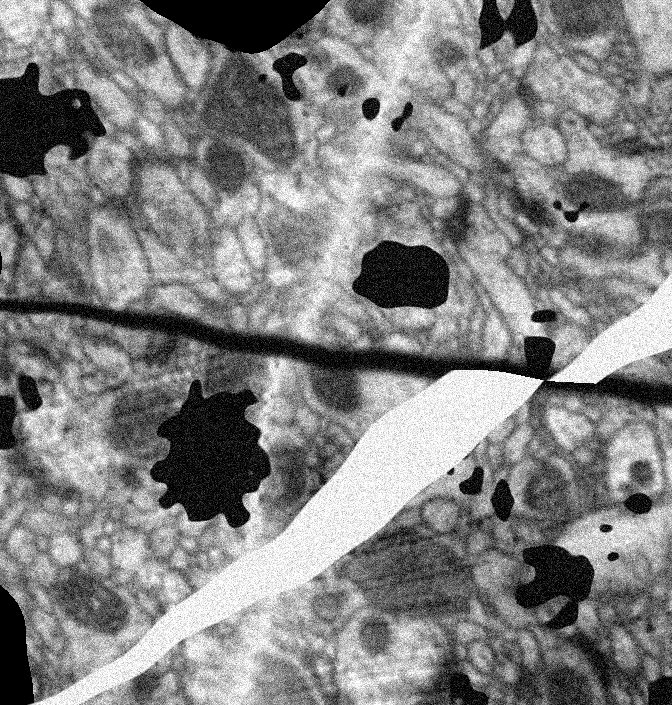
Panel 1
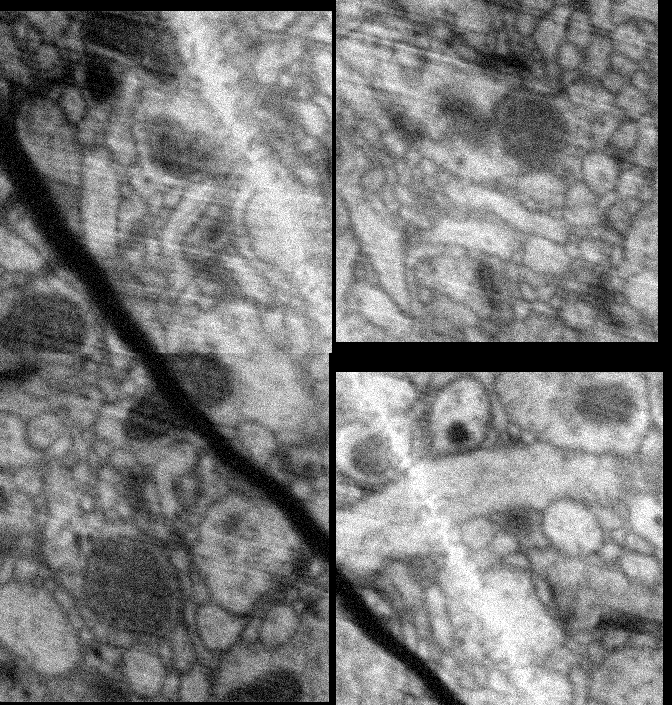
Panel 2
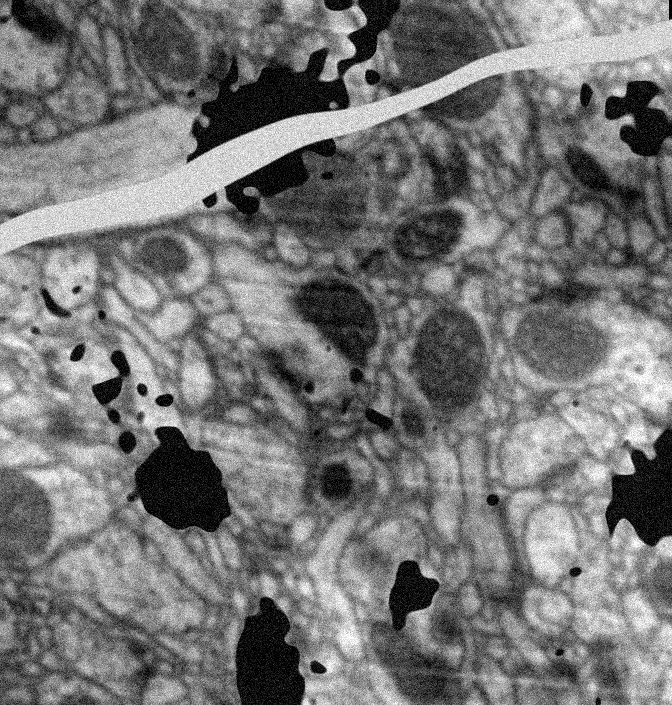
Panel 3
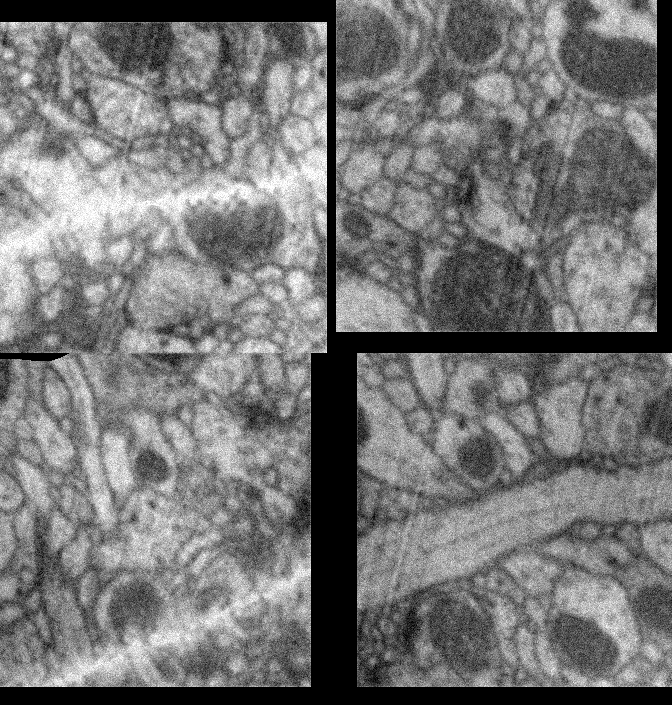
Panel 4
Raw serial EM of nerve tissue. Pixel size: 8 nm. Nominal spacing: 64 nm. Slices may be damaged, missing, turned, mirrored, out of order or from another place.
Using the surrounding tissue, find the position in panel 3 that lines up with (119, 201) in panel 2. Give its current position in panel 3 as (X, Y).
(428, 511)

